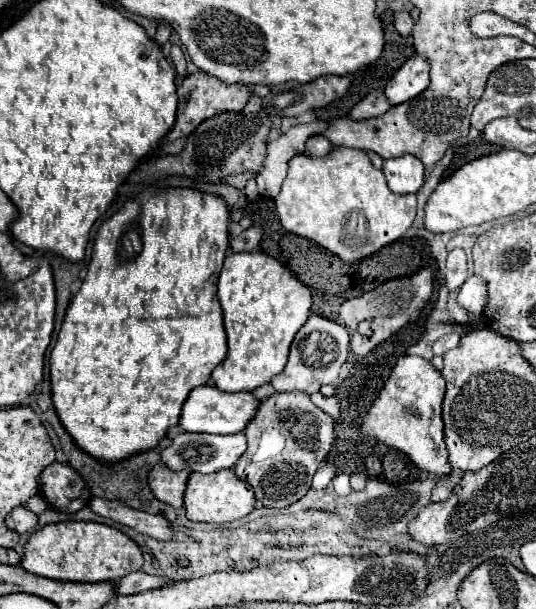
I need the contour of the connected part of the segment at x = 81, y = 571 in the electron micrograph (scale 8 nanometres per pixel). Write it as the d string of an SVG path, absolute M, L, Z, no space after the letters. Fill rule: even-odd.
M56 522L38 528L24 544L20 566L30 574L70 582L116 582L142 568L142 550L120 530L98 522Z

